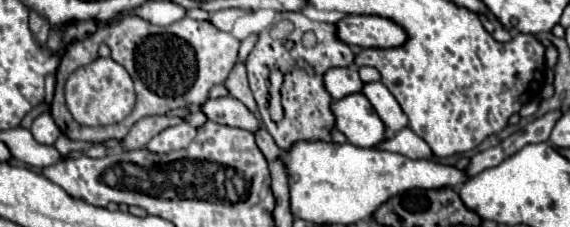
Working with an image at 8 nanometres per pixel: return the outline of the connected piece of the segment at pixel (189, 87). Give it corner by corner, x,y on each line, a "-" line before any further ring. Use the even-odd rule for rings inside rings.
125,16
119,22
99,26
95,34
83,40
75,40
67,46
55,74
57,84
55,84
55,96
51,102
51,116
55,124
61,128
61,132
71,140
93,142
93,144
107,142
107,140
121,142
131,130
131,126
145,116
167,114
171,110
177,110
189,104
203,104
209,98
209,90
217,84
223,84
225,78
229,76
233,64
237,62
237,52
239,52
239,40
231,36
229,32
217,30
211,22
199,22
185,16
169,26
155,26
139,16
-
101,42
111,48
111,58
129,72
131,80
135,82
137,102
133,112
119,124
89,128
89,126
77,124
69,116
63,88
71,72
97,60
97,46

